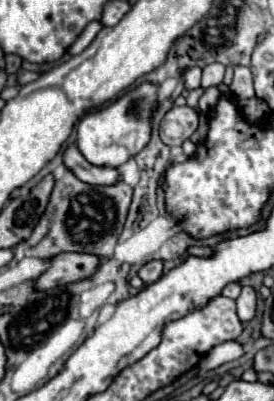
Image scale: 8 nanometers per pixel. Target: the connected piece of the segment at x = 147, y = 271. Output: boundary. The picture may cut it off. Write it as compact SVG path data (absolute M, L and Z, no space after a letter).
M151 260L147 262L141 270L139 270L139 278L145 282L145 284L151 284L155 280L159 280L163 276L163 262L159 260Z

